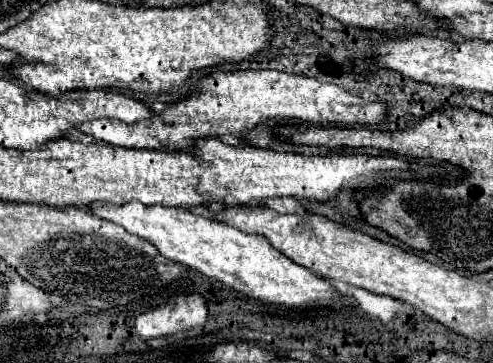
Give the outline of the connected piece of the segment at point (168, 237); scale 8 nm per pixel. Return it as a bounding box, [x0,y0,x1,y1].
[93,203,345,307]

